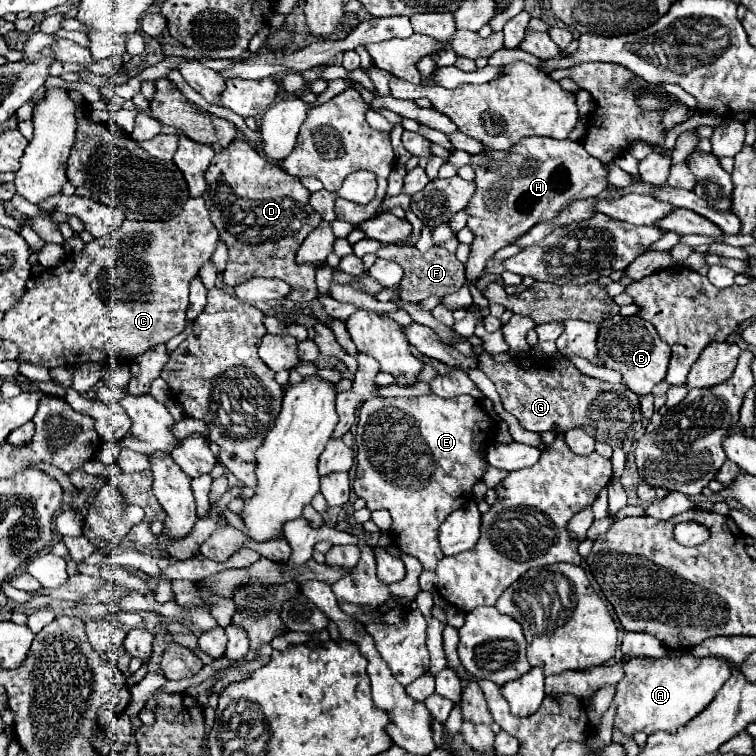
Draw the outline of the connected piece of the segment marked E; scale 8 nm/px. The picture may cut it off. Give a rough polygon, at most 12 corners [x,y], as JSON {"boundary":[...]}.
{"boundary":[[472,396],[368,398],[354,492],[434,570],[496,424]]}

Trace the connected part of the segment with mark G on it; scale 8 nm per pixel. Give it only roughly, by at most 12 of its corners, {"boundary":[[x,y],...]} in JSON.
{"boundary":[[478,354],[530,432],[584,428],[612,448],[642,432],[638,396],[566,356]]}

